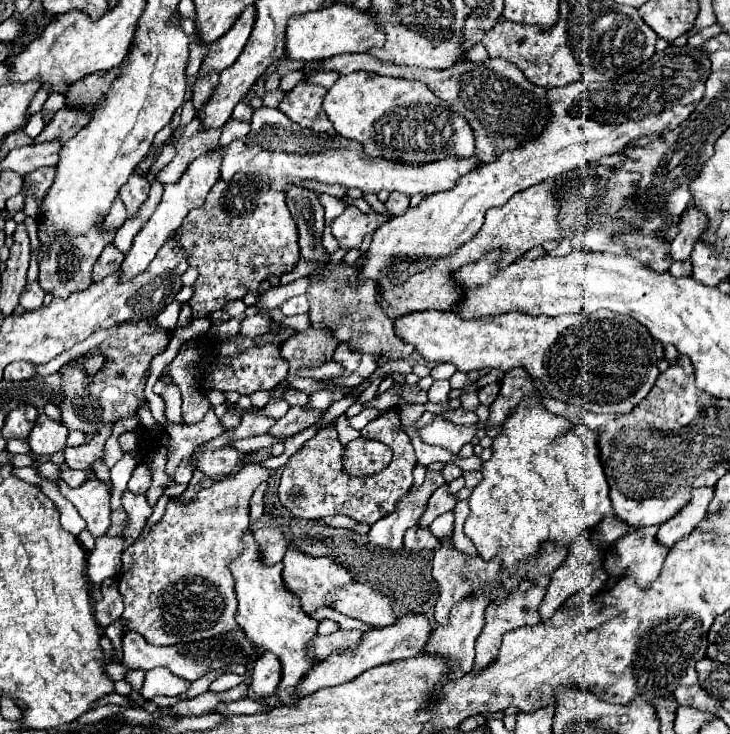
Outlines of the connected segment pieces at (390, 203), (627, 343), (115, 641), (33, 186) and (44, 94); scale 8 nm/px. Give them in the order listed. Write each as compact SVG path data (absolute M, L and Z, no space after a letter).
M390 193L386 201L386 207L392 215L402 215L404 211L408 211L408 205L410 205L410 197L406 197L404 193Z
M416 311L402 315L394 321L396 335L406 343L414 345L416 351L428 363L452 363L460 371L480 371L480 369L502 369L524 367L534 379L540 379L542 387L550 397L564 403L602 407L602 413L626 413L636 403L640 403L652 389L658 367L654 355L654 339L634 319L616 315L612 311L596 311L590 315L564 315L564 317L528 317L524 313L504 313L495 317L462 319L454 311Z
M120 618L115 623L111 624L107 628L104 629L103 635L108 637L112 644L114 645L114 659L116 660L116 657L120 657L120 661L122 662L123 655L122 655L122 630L125 626L125 621Z
M40 167L40 169L32 171L30 175L26 175L26 181L30 183L30 191L26 195L34 195L38 199L38 207L42 203L42 197L46 195L48 187L54 181L54 173L56 173L54 167Z
M47 85L41 86L40 89L37 91L34 99L32 100L30 107L28 108L28 111L26 114L26 121L25 121L24 125L26 125L28 119L34 113L37 113L38 111L40 111L43 108L43 105L45 104L48 96L49 96L48 86Z

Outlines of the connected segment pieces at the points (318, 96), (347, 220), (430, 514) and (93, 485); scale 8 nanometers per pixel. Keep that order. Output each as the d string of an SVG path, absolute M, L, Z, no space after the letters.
M302 81L290 93L286 93L286 97L278 109L284 111L284 115L288 115L292 121L300 123L302 127L310 127L316 133L332 135L334 125L322 109L324 95L326 95L324 87L308 85Z
M348 205L340 217L332 223L332 235L344 249L360 249L364 235L373 232L386 221L381 214L364 214L358 207Z
M442 485L440 489L436 489L432 493L432 499L428 501L428 507L426 507L426 511L424 511L424 515L420 517L418 523L424 523L424 527L430 527L430 523L436 517L440 517L446 511L452 511L456 503L458 503L458 499L446 491L446 485Z
M90 477L84 485L70 489L64 481L58 482L60 493L74 503L78 513L86 519L92 537L102 537L110 529L110 493L108 485Z

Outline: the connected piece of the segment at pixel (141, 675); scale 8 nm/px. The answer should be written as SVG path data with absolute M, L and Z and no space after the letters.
M130 670L127 672L125 680L132 686L132 689L139 691L142 688L145 678L145 672L143 670Z

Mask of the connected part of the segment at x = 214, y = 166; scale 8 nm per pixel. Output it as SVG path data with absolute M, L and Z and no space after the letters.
M210 153L210 155L202 155L196 161L192 161L192 165L184 171L184 177L178 183L164 185L164 195L162 195L162 201L160 201L158 209L154 211L150 221L136 233L132 249L128 251L128 255L122 261L120 281L128 281L128 279L136 277L138 273L146 271L146 267L152 263L152 259L156 257L160 247L168 239L172 239L174 231L182 225L182 221L190 213L190 209L196 209L196 207L204 205L206 195L210 193L212 185L218 181L218 177L220 177L220 153Z

